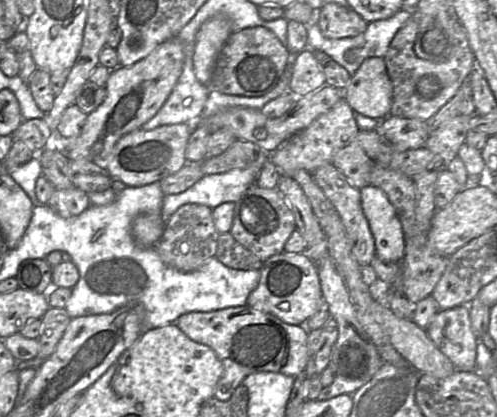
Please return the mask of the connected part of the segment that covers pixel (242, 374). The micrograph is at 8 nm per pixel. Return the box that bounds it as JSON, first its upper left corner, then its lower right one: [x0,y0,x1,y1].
[176,305,308,401]

